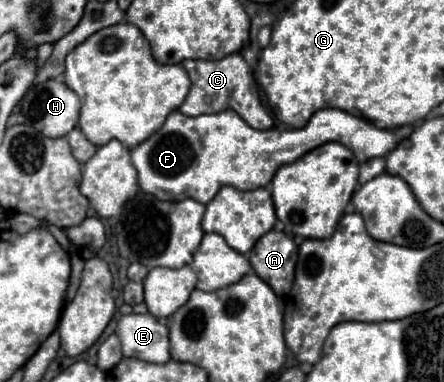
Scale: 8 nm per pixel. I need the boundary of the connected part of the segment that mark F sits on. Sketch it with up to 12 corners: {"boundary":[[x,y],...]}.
{"boundary":[[337,108],[299,130],[175,110],[131,150],[139,188],[207,204],[325,142],[363,164],[393,130]]}

